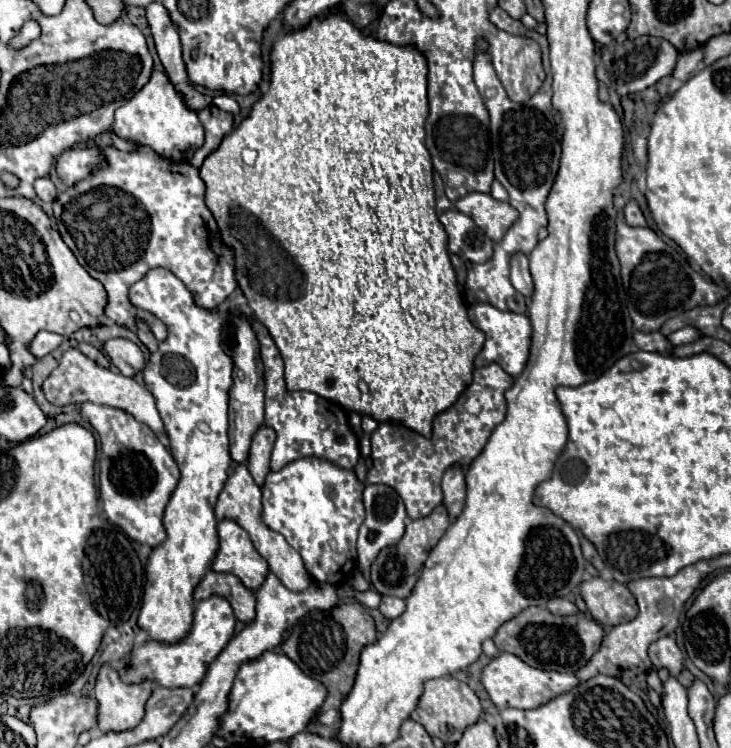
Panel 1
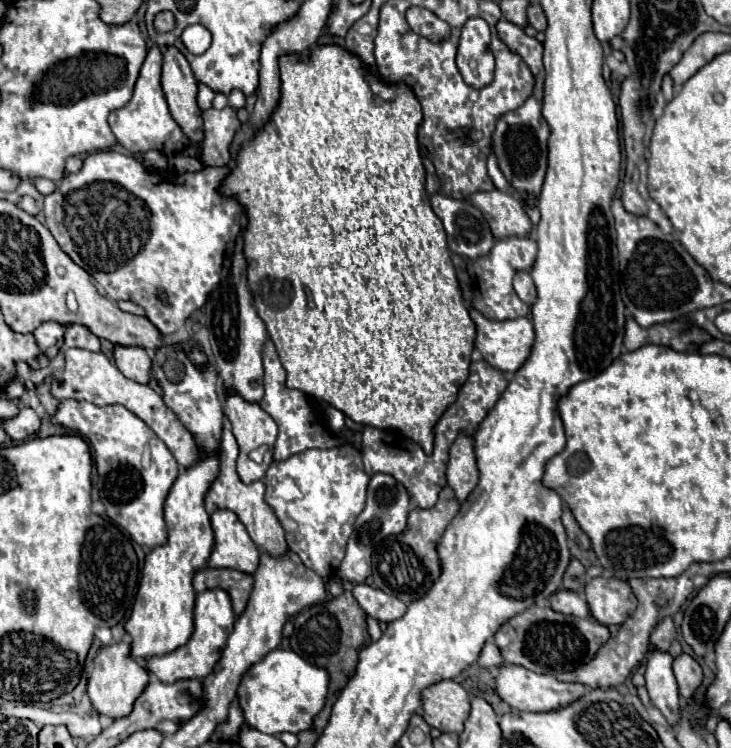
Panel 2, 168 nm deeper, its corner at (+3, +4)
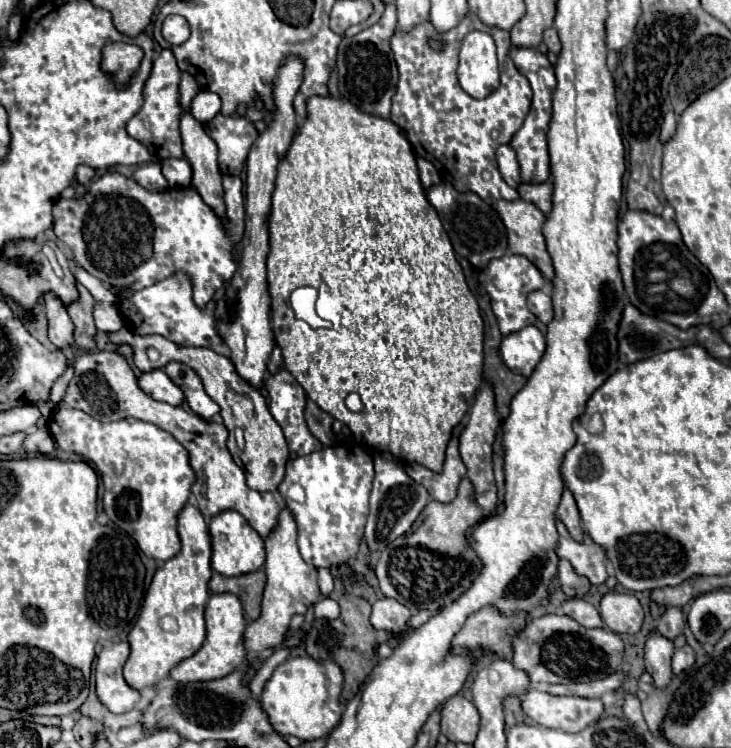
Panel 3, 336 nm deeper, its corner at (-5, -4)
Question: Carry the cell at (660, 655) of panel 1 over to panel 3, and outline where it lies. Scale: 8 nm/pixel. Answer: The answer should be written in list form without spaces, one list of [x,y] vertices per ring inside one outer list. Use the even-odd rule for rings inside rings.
[[[666,608],[664,614],[658,620],[658,632],[670,640],[674,640],[678,634],[682,634],[684,628],[684,616],[680,608]]]

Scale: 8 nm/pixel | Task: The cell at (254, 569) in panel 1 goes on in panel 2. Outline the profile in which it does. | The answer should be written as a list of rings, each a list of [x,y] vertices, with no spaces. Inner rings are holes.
[[[216,510],[212,514],[214,550],[210,556],[212,568],[232,568],[254,574],[260,562],[260,550],[250,540],[244,524],[230,510]]]

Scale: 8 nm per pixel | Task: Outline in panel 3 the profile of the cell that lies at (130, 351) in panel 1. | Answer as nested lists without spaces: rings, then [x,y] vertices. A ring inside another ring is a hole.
[[[164,370],[144,372],[140,376],[140,388],[154,400],[166,402],[170,406],[180,406],[184,402],[184,392],[166,376]]]

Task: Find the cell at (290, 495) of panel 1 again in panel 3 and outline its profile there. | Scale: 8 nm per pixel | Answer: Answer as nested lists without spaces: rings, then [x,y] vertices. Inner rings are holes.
[[[359,444],[323,446],[322,450],[294,458],[286,464],[286,478],[278,492],[294,512],[298,546],[306,564],[330,568],[332,564],[348,562],[358,554],[368,516],[372,476],[372,456]]]

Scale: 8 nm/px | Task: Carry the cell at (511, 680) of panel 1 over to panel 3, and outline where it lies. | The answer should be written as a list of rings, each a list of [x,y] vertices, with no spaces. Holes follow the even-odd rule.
[[[534,688],[522,696],[522,708],[534,722],[564,732],[580,732],[604,714],[604,704],[600,698],[588,700],[574,696],[552,696]]]

